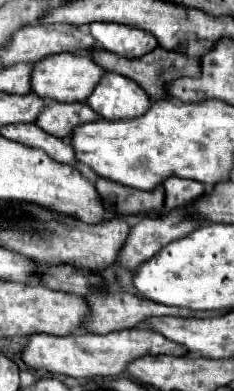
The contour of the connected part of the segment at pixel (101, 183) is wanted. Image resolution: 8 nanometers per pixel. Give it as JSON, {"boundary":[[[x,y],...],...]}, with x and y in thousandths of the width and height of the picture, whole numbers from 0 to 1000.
{"boundary":[[[415,455],[406,465],[415,496],[440,506],[440,522],[457,532],[491,532],[517,542],[568,542],[577,547],[637,547],[637,542],[688,542],[705,517],[705,486],[697,476],[671,476],[662,486],[585,486],[551,476],[517,476],[457,455]]]}

